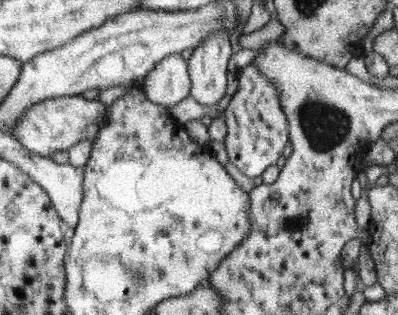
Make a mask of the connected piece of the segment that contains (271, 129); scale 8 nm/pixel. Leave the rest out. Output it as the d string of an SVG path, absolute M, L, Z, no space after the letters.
M248 65L238 73L238 93L231 98L224 111L227 134L226 153L229 162L245 176L254 179L263 176L266 169L273 167L289 141L289 119L281 105L279 89L270 78L261 74L257 65Z

